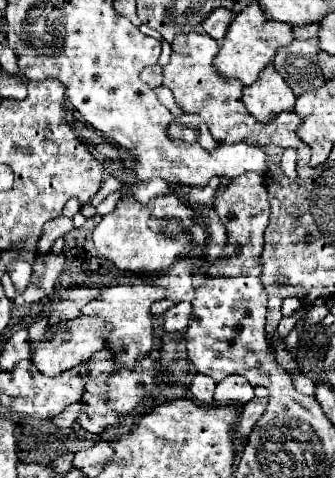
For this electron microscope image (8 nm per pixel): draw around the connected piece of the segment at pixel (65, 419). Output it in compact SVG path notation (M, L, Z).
M72 404L66 412L62 412L62 416L54 418L52 422L56 426L62 426L62 428L72 428L78 422L78 416L80 416L80 406L78 404Z

